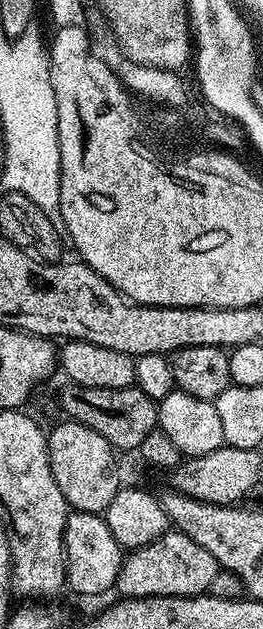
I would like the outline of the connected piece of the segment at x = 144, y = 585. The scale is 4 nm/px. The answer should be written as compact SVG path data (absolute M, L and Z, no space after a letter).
M168 531L160 535L156 541L148 545L140 545L132 549L123 558L123 566L119 572L117 589L123 597L156 597L157 595L185 595L192 597L198 593L206 593L209 583L213 583L213 575L220 570L217 559L201 547L189 535L178 531Z

